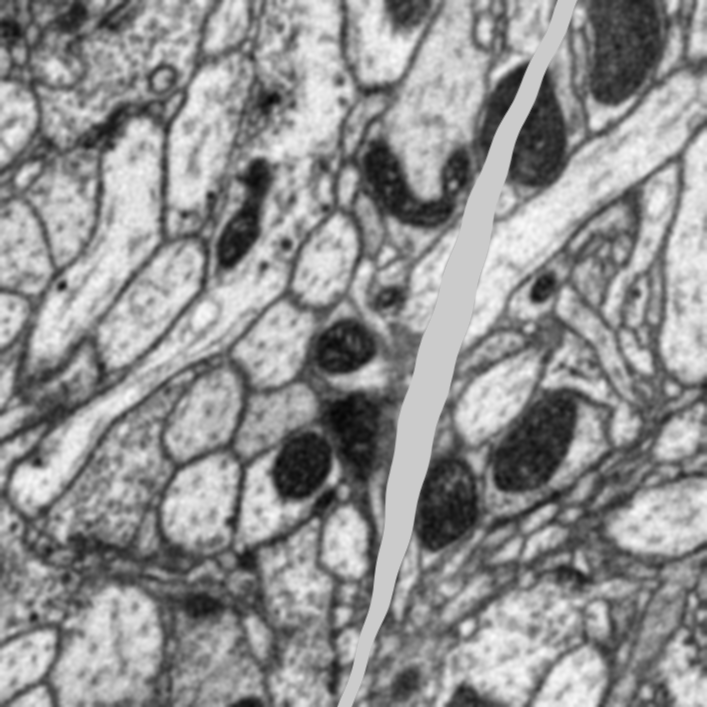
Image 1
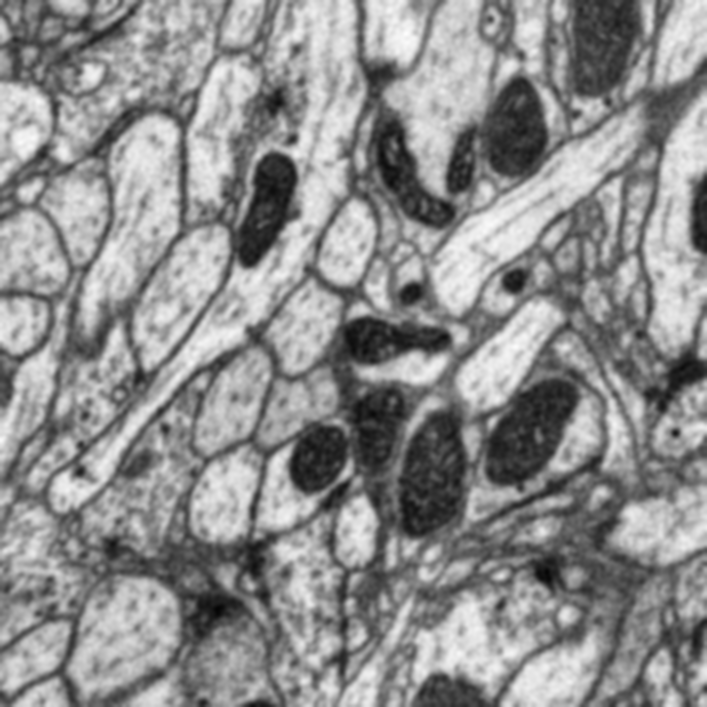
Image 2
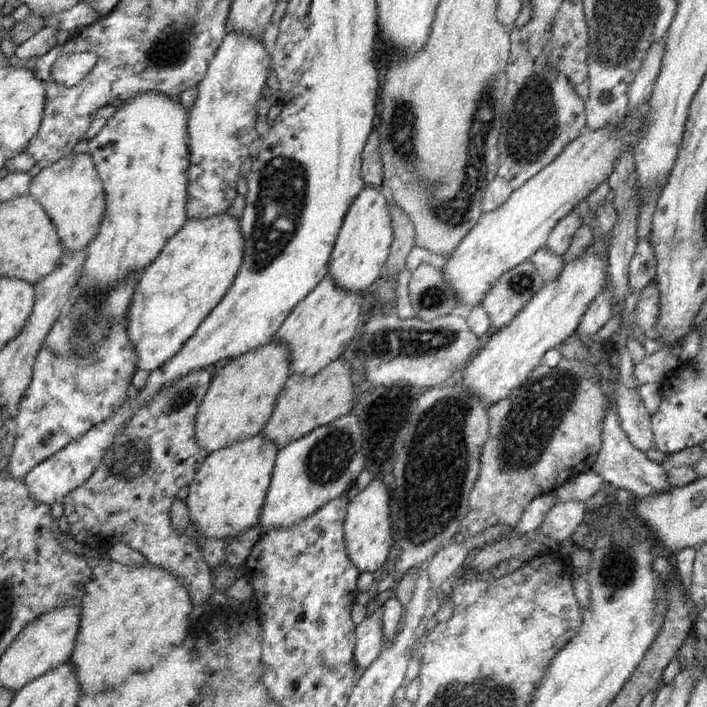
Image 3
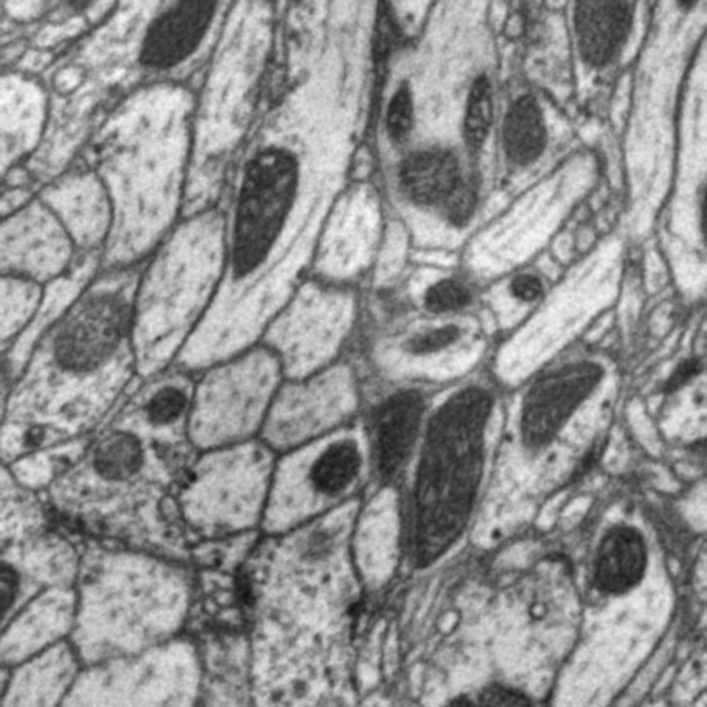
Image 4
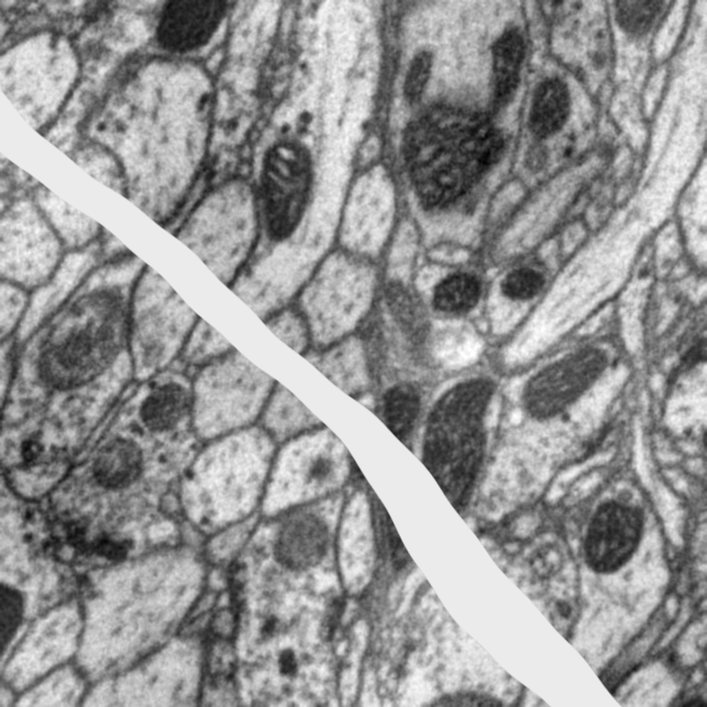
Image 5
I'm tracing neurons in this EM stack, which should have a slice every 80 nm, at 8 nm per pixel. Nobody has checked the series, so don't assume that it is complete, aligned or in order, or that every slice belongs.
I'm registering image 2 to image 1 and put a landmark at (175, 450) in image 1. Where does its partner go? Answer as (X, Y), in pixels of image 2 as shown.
(200, 455)

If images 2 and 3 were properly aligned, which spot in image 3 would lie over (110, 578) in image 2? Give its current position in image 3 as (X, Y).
(106, 577)

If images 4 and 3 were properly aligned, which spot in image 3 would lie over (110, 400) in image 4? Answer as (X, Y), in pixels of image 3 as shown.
(119, 398)

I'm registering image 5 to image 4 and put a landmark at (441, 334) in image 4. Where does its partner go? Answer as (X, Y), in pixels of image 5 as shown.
(439, 333)

